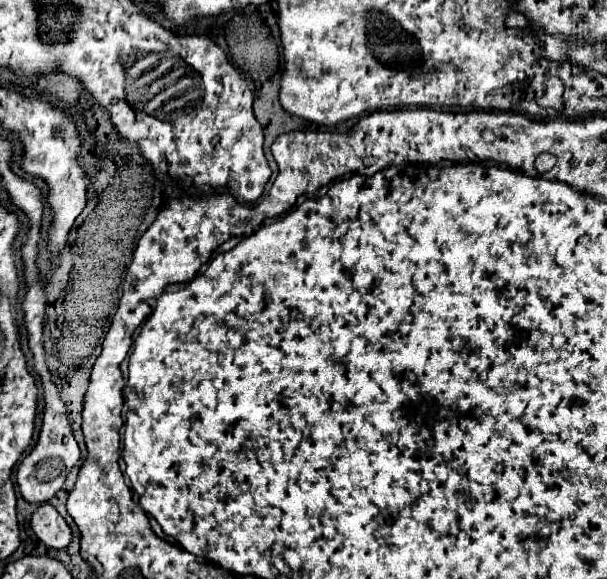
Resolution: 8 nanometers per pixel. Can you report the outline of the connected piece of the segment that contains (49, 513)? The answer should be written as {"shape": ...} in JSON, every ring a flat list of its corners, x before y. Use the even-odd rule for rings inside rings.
{"shape":[[41,504,31,518,31,530,49,548,65,548,71,542,71,530,63,516,51,506]]}

